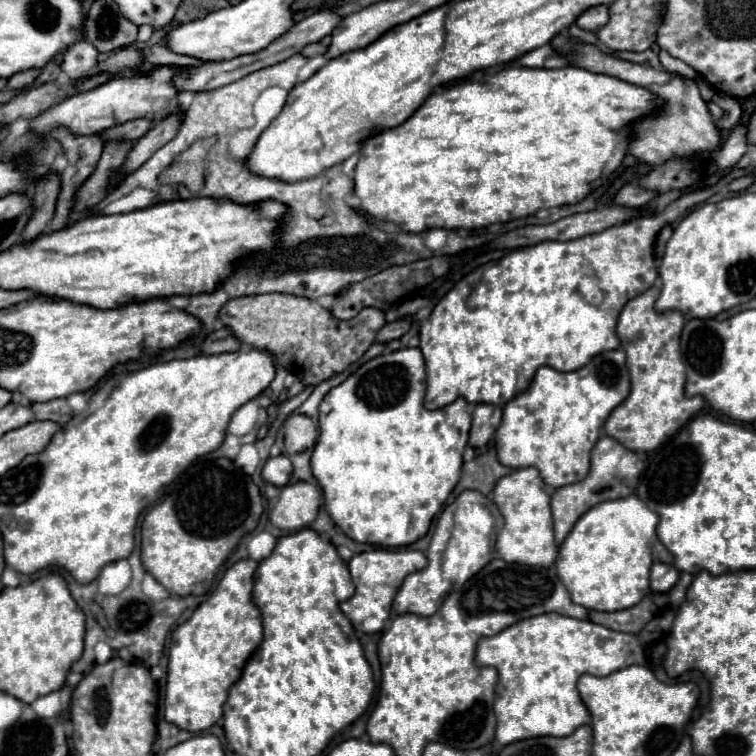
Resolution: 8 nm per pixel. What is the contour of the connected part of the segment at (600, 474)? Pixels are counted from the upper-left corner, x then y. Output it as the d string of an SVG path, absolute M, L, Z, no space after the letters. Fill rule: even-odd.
M604 436L598 440L598 444L592 450L592 468L590 474L576 484L568 484L558 488L552 494L552 518L554 518L554 538L556 538L556 548L560 548L560 544L564 542L566 534L572 530L572 526L576 524L576 520L590 510L592 506L596 506L598 502L604 500L614 500L614 498L624 498L634 494L634 488L638 484L638 478L644 470L644 462L640 460L640 456L636 456L636 452L626 450L620 442L616 442L610 436Z

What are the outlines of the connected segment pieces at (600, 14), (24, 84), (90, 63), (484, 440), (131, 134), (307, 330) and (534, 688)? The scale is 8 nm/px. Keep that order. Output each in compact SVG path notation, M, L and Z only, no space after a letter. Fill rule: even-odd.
M594 6L594 8L586 10L586 14L582 14L576 24L578 24L580 28L584 28L584 30L596 32L596 30L600 30L606 22L608 22L608 6Z
M26 70L22 74L14 74L10 80L8 80L8 88L10 90L26 90L26 88L32 88L34 80L38 78L40 70Z
M78 42L62 56L60 68L70 76L70 80L80 80L90 74L98 64L98 50L90 42Z
M478 404L472 414L470 446L484 448L490 442L492 434L496 432L500 420L502 420L502 408L490 406L490 404Z
M140 118L140 120L126 122L126 124L120 124L120 126L114 126L106 132L102 132L102 138L104 140L138 140L150 128L152 128L152 122L146 118Z
M260 294L230 300L218 318L232 328L240 342L252 344L268 352L276 362L290 370L304 386L316 386L362 358L374 344L378 330L386 324L384 312L378 308L364 308L352 320L338 320L316 300L298 298L290 294Z
M556 612L532 616L526 620L516 622L514 626L502 630L496 636L482 638L478 642L476 650L476 664L478 666L492 666L498 670L498 684L496 684L496 740L506 746L510 742L536 738L536 736L566 736L572 734L578 726L590 724L590 714L584 706L584 702L578 696L576 682L582 674L598 674L606 676L614 670L622 670L626 666L640 664L644 666L648 662L646 648L640 638L640 634L624 634L614 632L606 626L594 624L590 620L578 620L570 616L560 616Z

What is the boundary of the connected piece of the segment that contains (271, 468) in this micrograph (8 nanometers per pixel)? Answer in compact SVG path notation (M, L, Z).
M284 454L276 458L268 458L268 462L262 468L262 478L278 488L286 486L290 482L290 476L292 476L292 462Z

